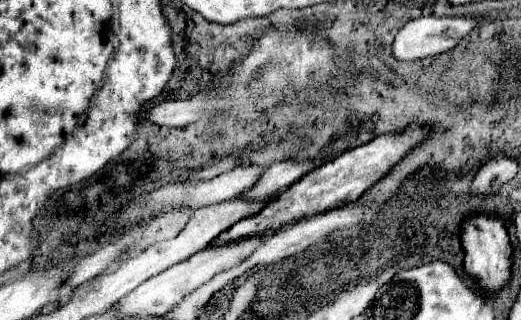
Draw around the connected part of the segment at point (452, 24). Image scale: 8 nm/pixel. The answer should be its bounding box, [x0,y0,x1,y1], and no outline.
[392,16,482,60]

